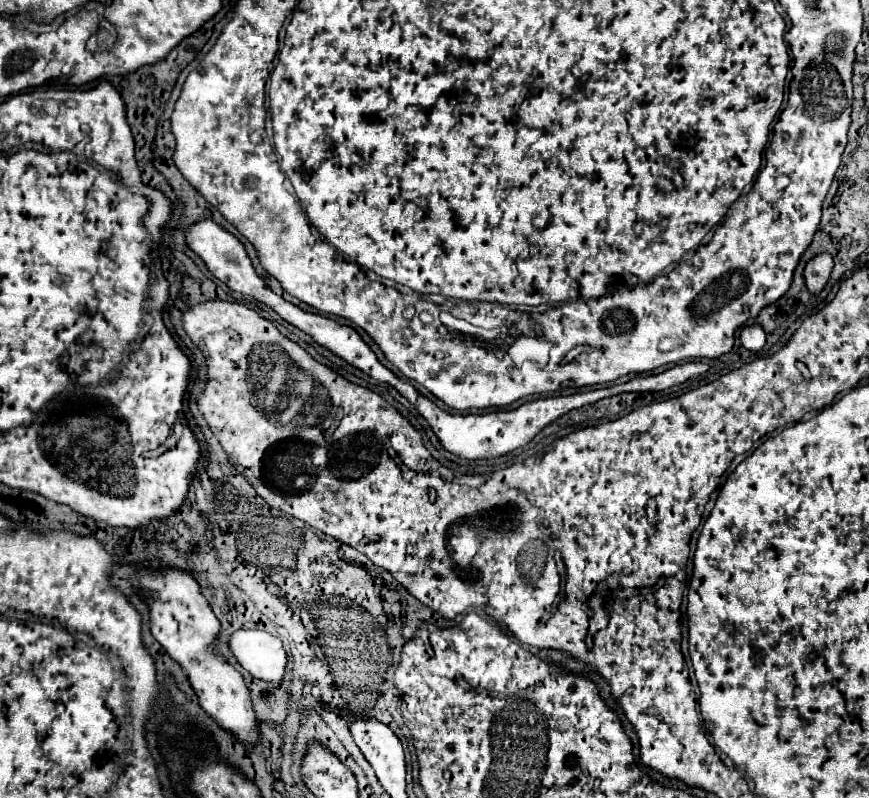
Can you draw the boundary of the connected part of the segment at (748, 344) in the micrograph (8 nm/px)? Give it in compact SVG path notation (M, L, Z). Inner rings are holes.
M752 325L752 327L744 327L740 331L740 340L742 345L750 351L758 351L764 347L766 343L766 333L760 325Z

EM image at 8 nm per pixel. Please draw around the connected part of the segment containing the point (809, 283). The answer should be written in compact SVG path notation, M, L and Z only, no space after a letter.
M820 253L816 257L812 257L806 267L804 267L804 283L808 287L810 293L820 293L832 273L834 261L828 253Z

